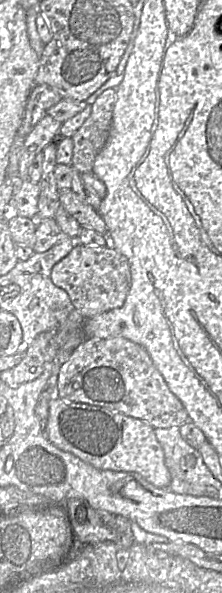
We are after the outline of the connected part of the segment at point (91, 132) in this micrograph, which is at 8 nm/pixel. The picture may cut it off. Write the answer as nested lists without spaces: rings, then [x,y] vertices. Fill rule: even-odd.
[[[106,89],[91,104],[91,114],[71,137],[71,167],[81,174],[92,171],[95,158],[109,137],[116,101],[116,89]]]

